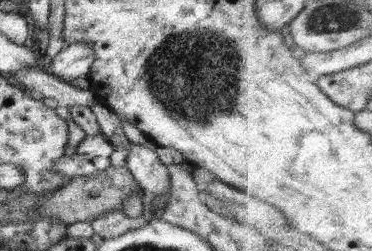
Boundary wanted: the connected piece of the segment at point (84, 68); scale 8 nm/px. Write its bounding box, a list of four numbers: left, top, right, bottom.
[50,41,94,80]

